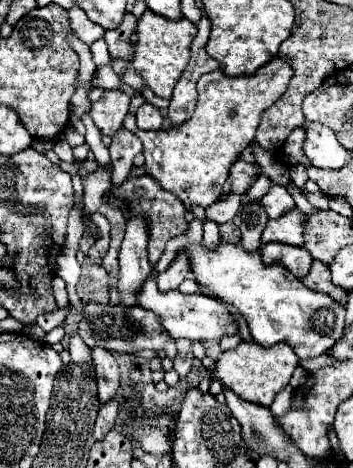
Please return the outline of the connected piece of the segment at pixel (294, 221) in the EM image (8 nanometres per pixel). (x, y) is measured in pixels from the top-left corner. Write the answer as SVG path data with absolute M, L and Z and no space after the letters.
M295 210L277 220L269 220L263 230L263 236L261 236L261 246L269 244L269 242L303 246L303 218L305 218L305 214Z

